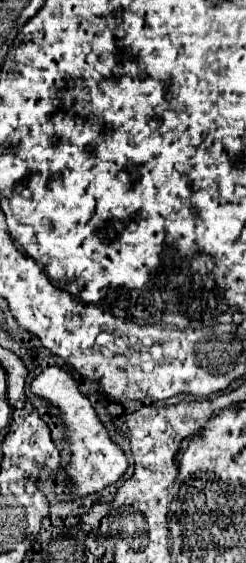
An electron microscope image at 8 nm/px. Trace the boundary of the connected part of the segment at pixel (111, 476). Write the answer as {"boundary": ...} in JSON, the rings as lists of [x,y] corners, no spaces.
{"boundary":[[[45,368],[33,382],[31,382],[31,392],[41,398],[45,404],[55,406],[61,414],[61,422],[65,426],[65,440],[71,444],[71,460],[65,466],[65,478],[67,478],[67,490],[63,494],[57,494],[59,502],[73,502],[81,500],[85,496],[91,496],[95,492],[101,492],[109,484],[117,482],[125,470],[129,468],[129,458],[125,456],[123,448],[117,446],[103,422],[97,418],[95,408],[91,402],[77,390],[77,384],[73,378],[57,368]]]}

